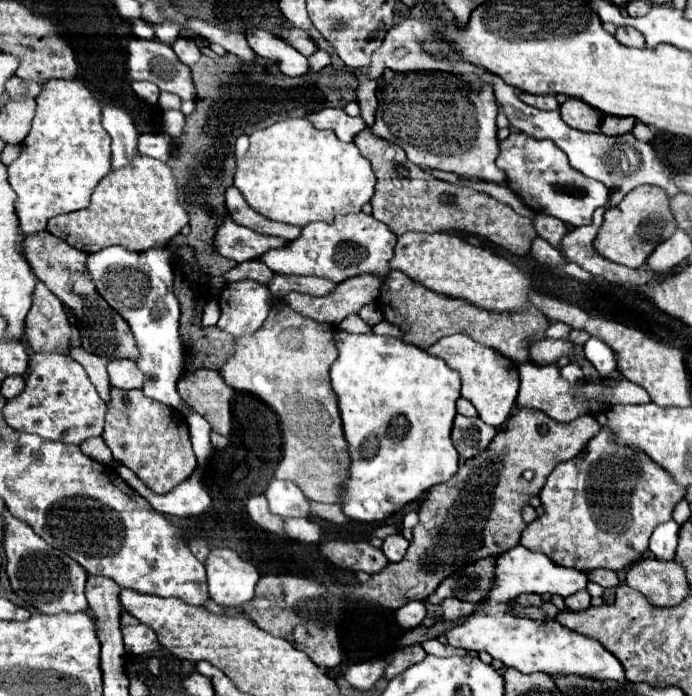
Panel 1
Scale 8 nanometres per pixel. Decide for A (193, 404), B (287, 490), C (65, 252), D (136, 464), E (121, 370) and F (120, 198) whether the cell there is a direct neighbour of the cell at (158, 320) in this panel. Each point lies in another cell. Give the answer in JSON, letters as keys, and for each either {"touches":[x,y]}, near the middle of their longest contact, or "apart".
{"A":{"touches":[177,389]},"B":"apart","C":{"touches":[111,307]},"D":{"touches":[157,400]},"E":{"touches":[142,371]},"F":{"touches":[127,248]}}

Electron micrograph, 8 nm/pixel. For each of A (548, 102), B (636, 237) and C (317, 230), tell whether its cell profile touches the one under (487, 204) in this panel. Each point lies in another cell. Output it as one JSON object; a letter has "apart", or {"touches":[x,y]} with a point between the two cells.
{"A":"apart","B":"apart","C":{"touches":[385,224]}}

